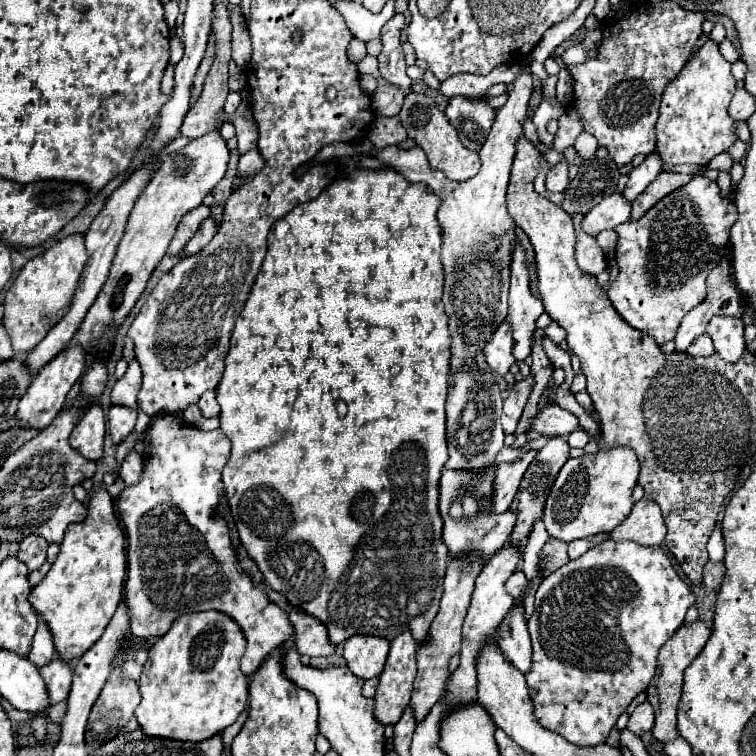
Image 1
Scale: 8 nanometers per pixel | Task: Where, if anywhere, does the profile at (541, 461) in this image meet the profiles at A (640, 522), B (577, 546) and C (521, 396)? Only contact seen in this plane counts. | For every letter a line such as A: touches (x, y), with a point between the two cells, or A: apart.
A: apart
B: apart
C: apart

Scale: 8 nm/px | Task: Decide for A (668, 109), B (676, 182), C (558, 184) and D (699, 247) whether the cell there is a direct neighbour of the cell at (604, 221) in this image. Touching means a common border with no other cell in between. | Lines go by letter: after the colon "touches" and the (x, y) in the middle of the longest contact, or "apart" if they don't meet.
A: apart
B: touches (630, 211)
C: apart
D: touches (621, 223)

